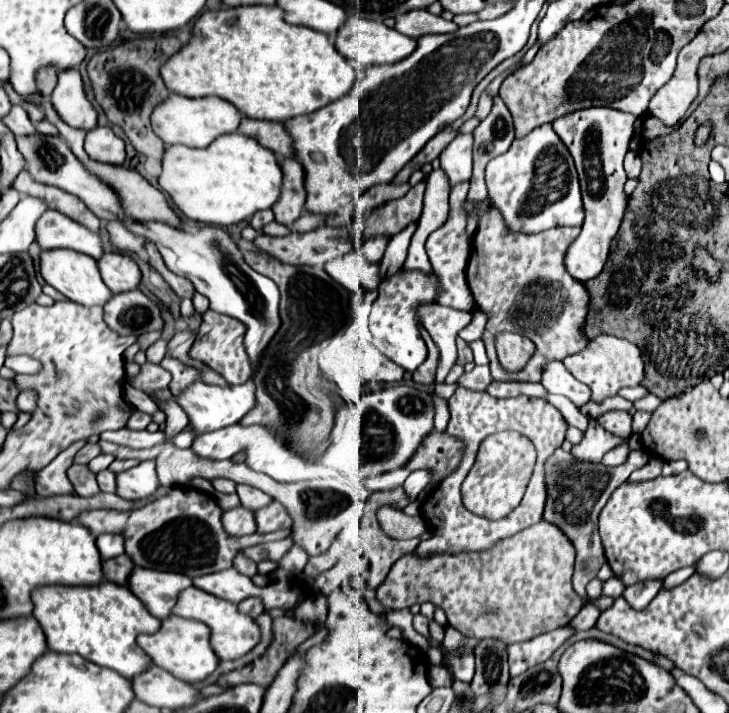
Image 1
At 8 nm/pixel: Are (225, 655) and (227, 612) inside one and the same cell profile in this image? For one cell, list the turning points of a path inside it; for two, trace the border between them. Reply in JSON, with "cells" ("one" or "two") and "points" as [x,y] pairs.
{"cells":"one","points":[[228,634]]}

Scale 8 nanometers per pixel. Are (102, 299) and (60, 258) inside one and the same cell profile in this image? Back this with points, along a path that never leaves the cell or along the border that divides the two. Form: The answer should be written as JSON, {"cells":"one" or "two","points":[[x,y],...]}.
{"cells":"one","points":[[75,275]]}

